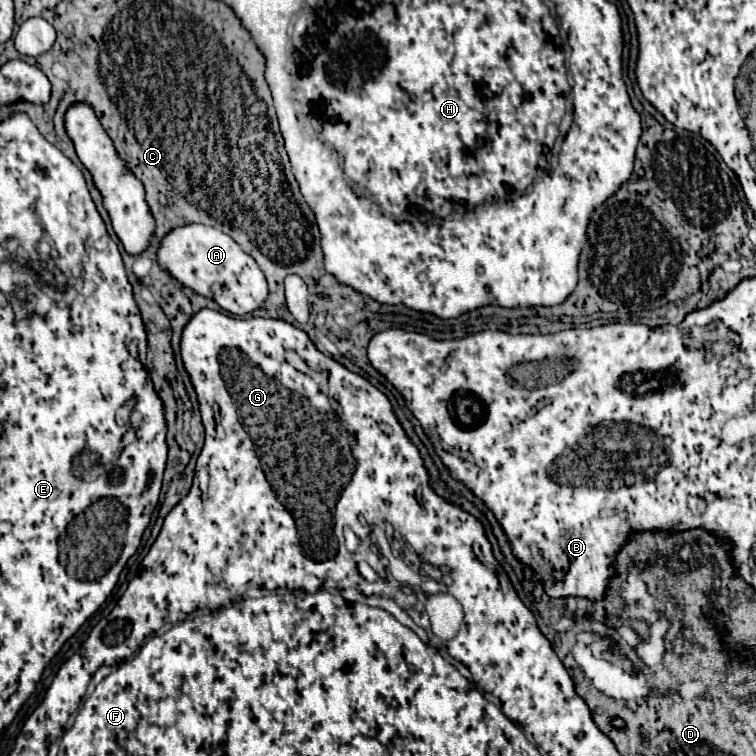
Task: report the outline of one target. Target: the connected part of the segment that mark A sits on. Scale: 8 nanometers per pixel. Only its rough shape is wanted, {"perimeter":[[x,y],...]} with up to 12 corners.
{"perimeter":[[173,229],[159,265],[233,315],[269,295],[255,259],[223,231]]}

